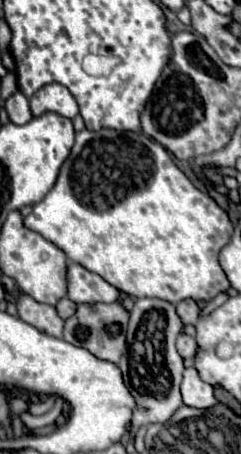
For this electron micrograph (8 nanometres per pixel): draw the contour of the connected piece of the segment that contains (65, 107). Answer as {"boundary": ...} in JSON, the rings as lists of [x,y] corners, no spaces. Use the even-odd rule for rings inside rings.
{"boundary":[[[47,84],[39,92],[35,92],[31,98],[31,112],[33,116],[45,114],[45,112],[55,112],[65,118],[75,118],[79,114],[77,102],[71,96],[71,92],[61,86],[61,84]]]}

